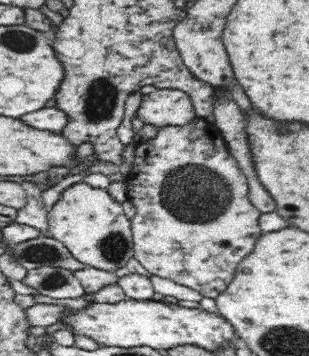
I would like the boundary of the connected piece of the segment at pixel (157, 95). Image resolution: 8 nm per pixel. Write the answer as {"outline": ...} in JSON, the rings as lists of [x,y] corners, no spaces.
{"outline":[[[157,89],[143,97],[136,114],[145,124],[184,126],[197,118],[191,98],[182,90]]]}

